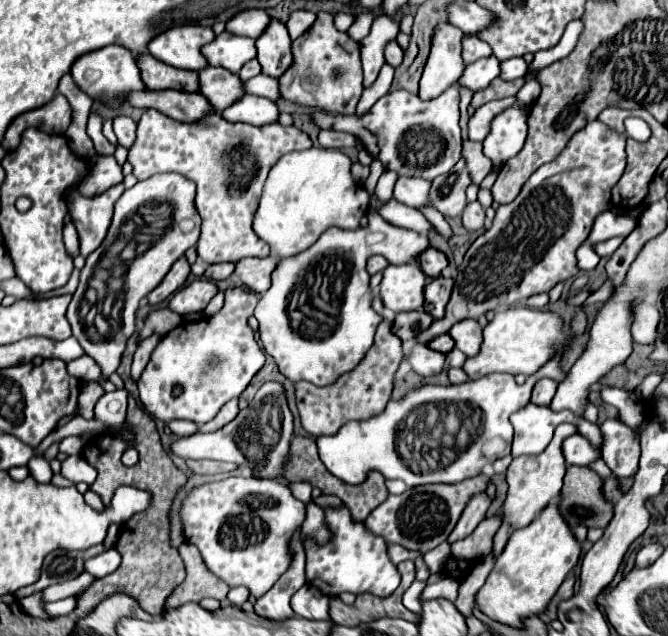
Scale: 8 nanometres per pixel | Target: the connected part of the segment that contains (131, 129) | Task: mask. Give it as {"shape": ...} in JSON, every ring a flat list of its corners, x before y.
{"shape":[[118,115,114,119,114,133,118,137,118,145,130,149,132,143,136,141,136,123,130,119,130,117,124,117,124,115]]}

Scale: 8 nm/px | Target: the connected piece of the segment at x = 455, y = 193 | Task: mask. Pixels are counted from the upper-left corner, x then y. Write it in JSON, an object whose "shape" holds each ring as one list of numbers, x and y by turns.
{"shape":[[460,159,452,171,436,177,430,189,432,207,438,209,446,217,460,217,466,207,466,189,470,185,468,167,464,167,464,159]]}

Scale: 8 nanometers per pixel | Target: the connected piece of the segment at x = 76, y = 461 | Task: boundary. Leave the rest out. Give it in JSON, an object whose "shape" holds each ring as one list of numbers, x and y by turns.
{"shape":[[70,455,66,461,62,461,62,475,72,483,84,481,90,485,96,479,96,469,90,467,82,455]]}

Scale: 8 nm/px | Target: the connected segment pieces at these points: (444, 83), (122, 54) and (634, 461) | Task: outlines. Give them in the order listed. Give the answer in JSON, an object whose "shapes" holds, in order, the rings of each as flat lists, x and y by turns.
{"shapes":[[[450,23,438,25,432,41,432,51,420,79,420,99,430,101,438,97,444,89,454,85,462,71,462,41,464,33]],[[108,45,102,47,98,51,92,51,88,55,82,55,70,69,70,75,74,79,74,83,94,101,100,101,102,105,108,107,122,107,126,105,126,95,130,95,132,91,144,91,144,83,140,79,140,69,138,69,138,61,136,55,132,51,128,51,126,47,120,45]],[[606,419,600,425,602,431,601,458,612,469,612,473,622,477,634,477,639,467,641,455,638,433,616,419]]]}

